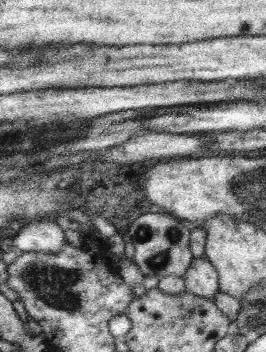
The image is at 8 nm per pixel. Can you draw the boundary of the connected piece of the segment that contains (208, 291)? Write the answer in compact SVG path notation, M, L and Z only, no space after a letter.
M193 258L184 274L184 290L206 299L214 300L215 293L220 290L218 274L215 267L206 258Z

